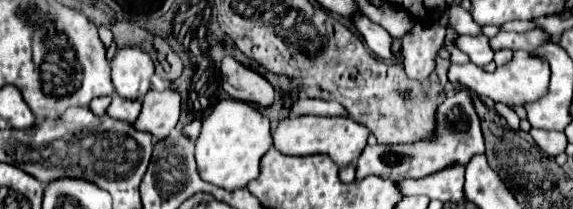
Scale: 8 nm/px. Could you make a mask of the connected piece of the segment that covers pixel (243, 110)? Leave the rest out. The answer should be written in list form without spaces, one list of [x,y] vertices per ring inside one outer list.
[[[235,98],[221,100],[213,112],[203,120],[201,136],[197,140],[195,158],[199,174],[205,182],[221,186],[225,190],[235,190],[247,186],[261,172],[261,158],[273,146],[269,118],[263,116],[249,102]]]

